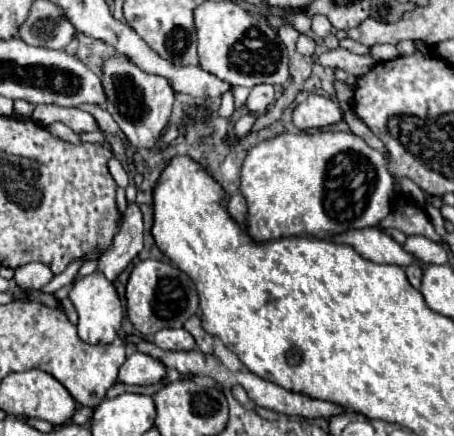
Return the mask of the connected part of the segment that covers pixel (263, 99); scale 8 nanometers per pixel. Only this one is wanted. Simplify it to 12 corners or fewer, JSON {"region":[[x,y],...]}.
{"region":[[255,86],[247,108],[255,116],[265,114],[275,100],[273,86]]}

